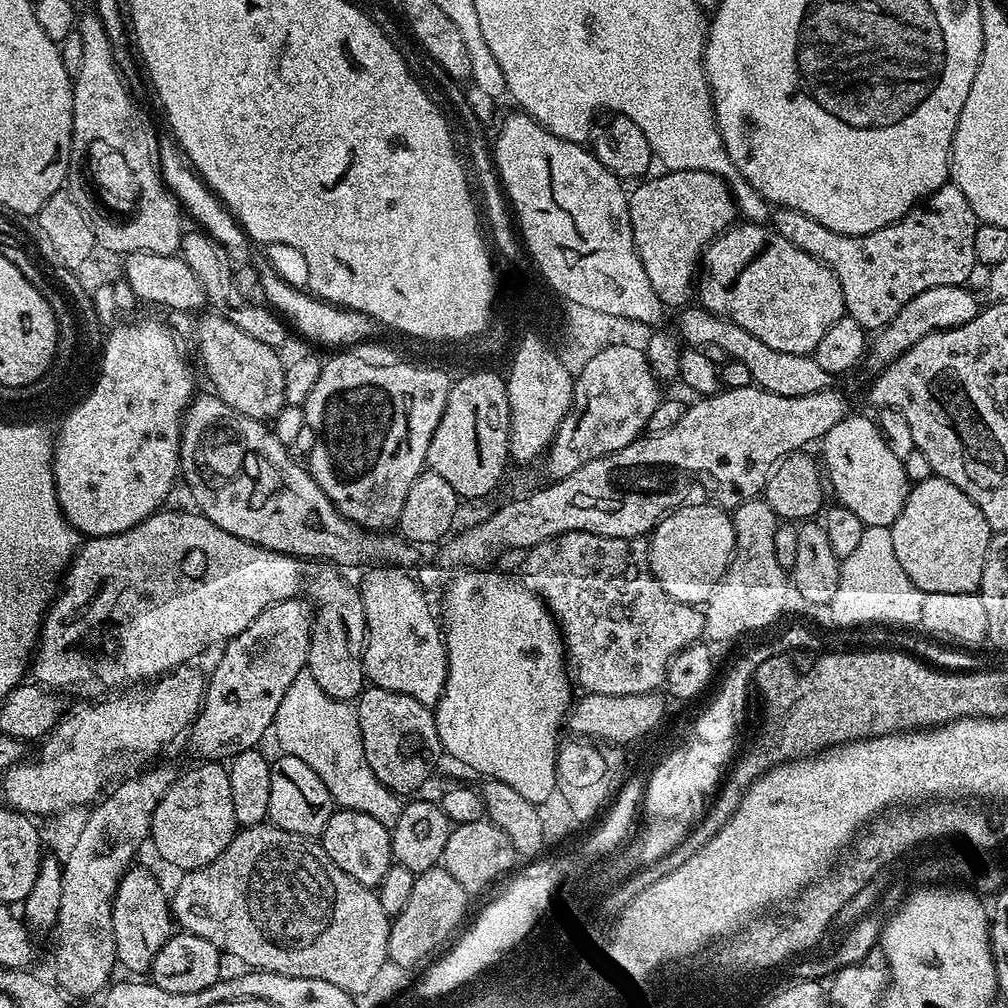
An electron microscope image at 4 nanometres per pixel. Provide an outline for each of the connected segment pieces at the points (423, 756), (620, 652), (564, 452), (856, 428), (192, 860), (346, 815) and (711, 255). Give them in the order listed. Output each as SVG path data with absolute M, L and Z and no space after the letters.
M375 686L365 687L354 704L358 714L358 726L362 730L362 746L366 750L366 762L370 762L370 770L378 774L378 778L391 792L416 794L420 787L432 776L432 767L436 759L442 756L438 726L433 709L427 704L418 702L413 696L398 694L394 690L382 690Z
M567 532L549 540L543 540L538 546L527 549L525 556L528 557L524 560L525 577L523 576L523 579L533 592L543 597L549 609L554 613L555 619L566 637L566 652L570 657L571 667L574 669L575 683L579 687L581 684L585 693L593 692L594 694L606 694L609 696L610 694L646 694L647 692L656 692L659 689L659 684L661 686L665 683L668 667L675 656L697 643L705 635L703 611L695 604L678 602L674 598L670 598L670 594L666 594L666 590L662 590L658 578L654 578L652 567L648 565L647 539L627 540L626 538L599 536L589 532Z
M607 346L595 354L574 379L572 405L546 453L552 480L572 476L574 470L586 466L586 462L614 454L622 450L622 446L639 440L647 429L650 414L658 410L662 399L660 384L656 381L659 379L652 370L647 351L631 346Z
M849 414L845 420L838 422L838 426L834 426L834 430L824 435L822 447L822 468L831 491L833 488L840 499L837 501L843 507L854 510L865 526L891 528L904 509L910 481L904 462L890 451L890 446L886 446L886 438L882 438L875 419L871 415Z
M200 762L197 765L197 768L177 775L166 794L162 794L152 815L150 835L159 853L185 870L204 868L214 862L214 858L230 846L238 831L227 767L220 762Z
M340 808L333 811L330 822L326 822L324 832L318 838L324 845L326 854L350 878L362 882L362 886L375 889L393 866L392 834L389 825L378 822L378 818L370 818L370 814L362 814L358 810Z
M737 222L705 248L698 296L699 292L699 303L707 311L723 319L733 320L742 326L742 330L750 330L758 342L766 342L770 350L782 350L782 354L806 356L815 353L822 334L826 334L826 330L830 330L838 318L846 315L842 286L835 274L823 262L806 254L806 250L798 250L794 242L786 242L786 238L763 224Z

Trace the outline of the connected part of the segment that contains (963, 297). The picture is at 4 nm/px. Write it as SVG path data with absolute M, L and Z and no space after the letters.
M963 284L954 286L930 286L930 290L922 290L922 294L914 294L898 314L885 328L879 329L870 340L870 360L876 370L883 370L894 363L900 355L914 342L926 338L926 334L944 332L947 328L957 328L970 322L982 311L982 304L976 301L976 296L971 292L971 287Z

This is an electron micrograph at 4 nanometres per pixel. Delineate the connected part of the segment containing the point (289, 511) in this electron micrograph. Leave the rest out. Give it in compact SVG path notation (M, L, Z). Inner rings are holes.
M215 394L209 396L197 395L189 404L187 412L184 414L184 423L180 430L180 471L182 480L188 483L188 492L192 495L194 502L193 507L208 521L214 522L216 526L222 530L226 530L226 534L234 534L238 538L242 538L251 544L257 544L259 548L269 548L272 552L284 552L287 556L295 556L297 558L305 558L304 556L314 556L320 558L322 562L331 562L333 565L339 566L341 569L356 568L359 564L363 566L416 566L421 563L421 549L417 545L411 544L405 540L403 536L392 530L365 530L358 524L347 520L345 516L334 506L334 502L330 502L330 498L326 498L326 494L318 486L318 482L314 482L312 473L308 471L303 463L300 464L291 456L289 445L283 444L275 431L267 423L259 420L251 420L249 416L238 414L238 410L234 410L230 406L226 406L226 402L222 402L220 397Z

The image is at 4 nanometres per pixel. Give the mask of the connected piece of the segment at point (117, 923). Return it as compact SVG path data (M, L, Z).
M141 866L129 867L124 877L120 879L120 885L116 891L116 897L112 903L112 921L114 922L114 946L116 947L116 958L121 969L125 968L128 974L144 974L149 971L162 946L174 934L174 917L170 907L170 896L162 892L158 886L158 879L150 870Z

